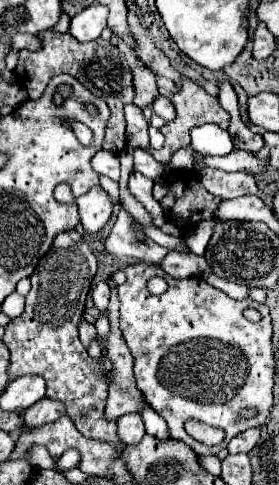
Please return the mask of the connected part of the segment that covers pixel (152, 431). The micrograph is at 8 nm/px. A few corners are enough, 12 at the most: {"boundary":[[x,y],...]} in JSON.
{"boundary":[[148,404],[140,412],[146,434],[170,440],[168,424]]}

